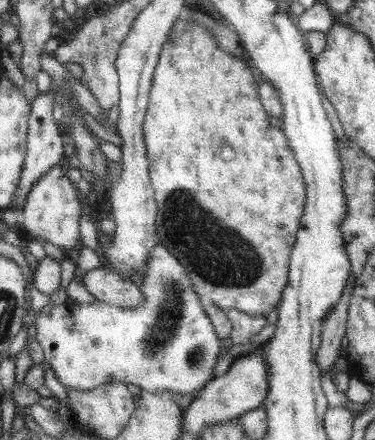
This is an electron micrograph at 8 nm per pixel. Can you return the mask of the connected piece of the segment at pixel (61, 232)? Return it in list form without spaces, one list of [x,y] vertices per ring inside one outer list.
[[[56,166],[31,188],[25,210],[22,210],[23,226],[34,237],[49,241],[64,252],[74,250],[80,242],[82,203],[78,199],[77,186],[70,182],[64,166]]]

